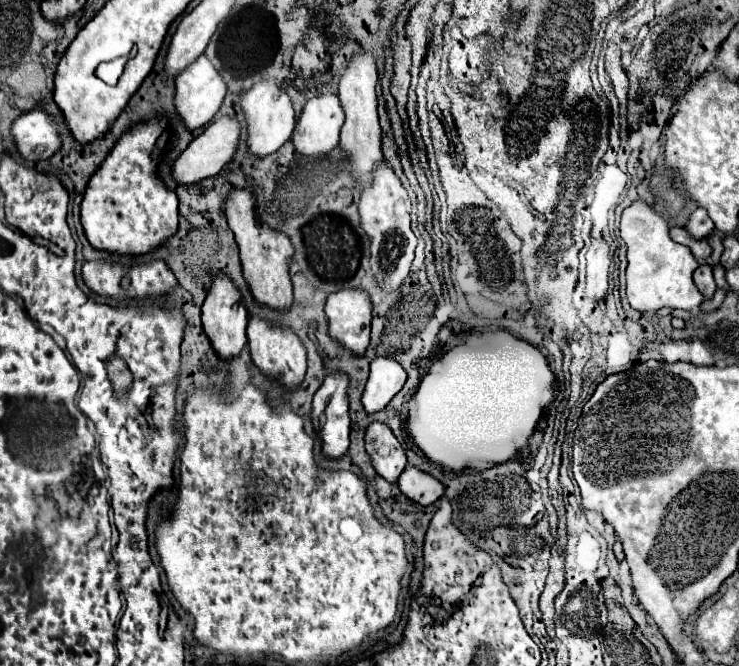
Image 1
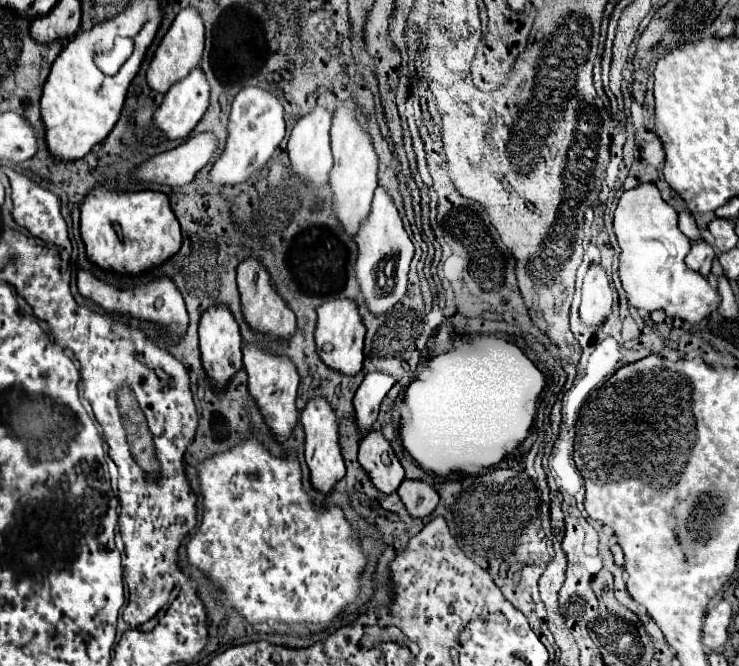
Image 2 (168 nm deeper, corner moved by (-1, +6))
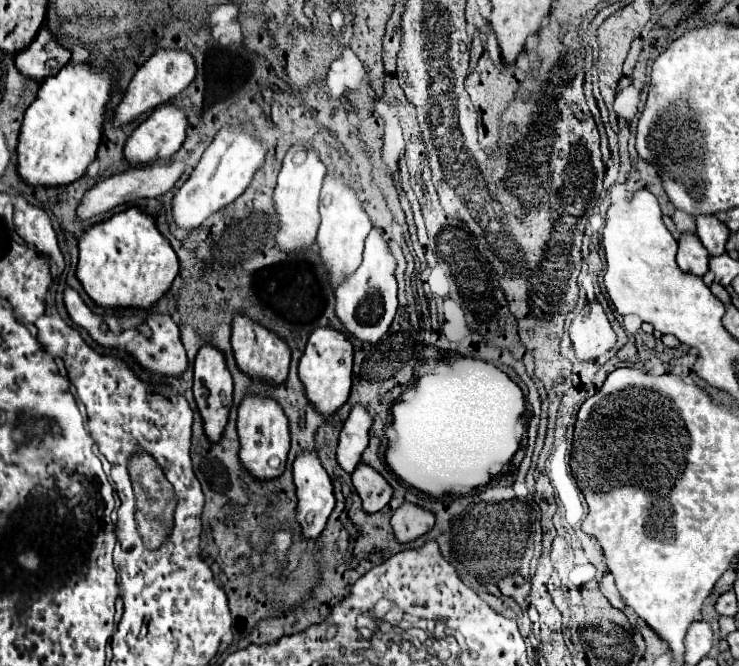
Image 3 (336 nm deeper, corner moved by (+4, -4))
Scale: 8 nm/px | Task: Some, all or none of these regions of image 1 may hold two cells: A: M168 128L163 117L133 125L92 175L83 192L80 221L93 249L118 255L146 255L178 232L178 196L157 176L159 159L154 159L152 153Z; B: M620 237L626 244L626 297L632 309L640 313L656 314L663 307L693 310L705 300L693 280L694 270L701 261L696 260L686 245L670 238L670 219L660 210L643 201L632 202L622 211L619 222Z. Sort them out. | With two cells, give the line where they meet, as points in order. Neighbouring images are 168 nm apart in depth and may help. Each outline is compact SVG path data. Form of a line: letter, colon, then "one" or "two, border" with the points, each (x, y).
A: one
B: one

